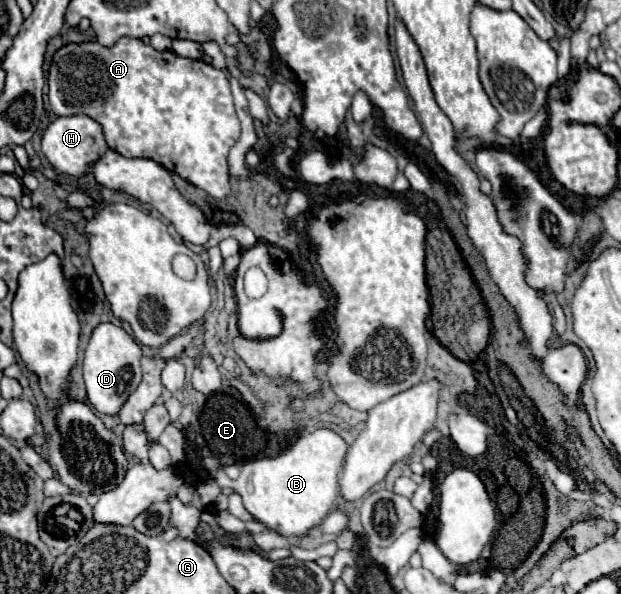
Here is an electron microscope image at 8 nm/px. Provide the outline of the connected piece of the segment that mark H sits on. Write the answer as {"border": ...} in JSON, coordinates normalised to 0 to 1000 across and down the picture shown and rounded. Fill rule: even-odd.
{"border":[[[135,192],[90,199],[71,219],[71,229],[68,229],[68,259],[77,266],[77,273],[90,286],[97,286],[103,293],[116,293],[116,296],[138,293],[142,276],[158,269],[171,253],[174,253],[174,242],[167,239],[161,209],[155,202],[148,202],[145,195],[135,195]]]}

